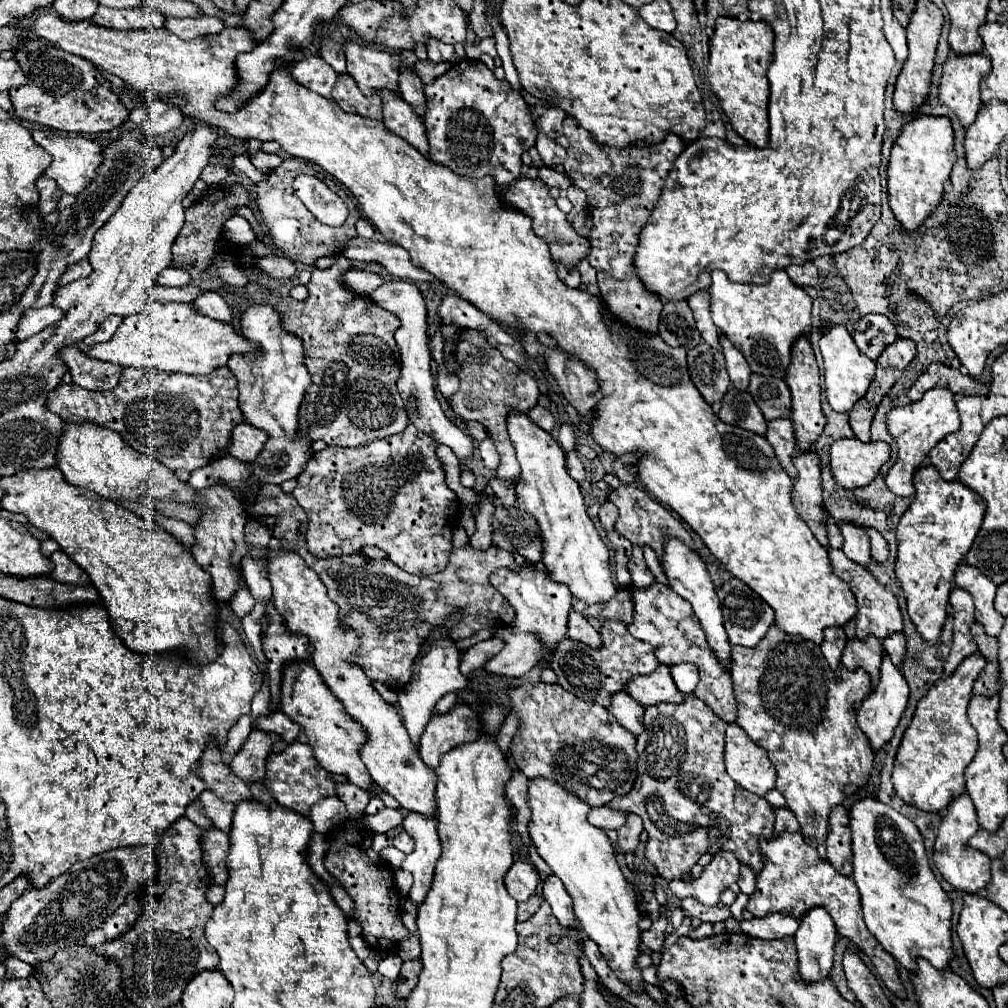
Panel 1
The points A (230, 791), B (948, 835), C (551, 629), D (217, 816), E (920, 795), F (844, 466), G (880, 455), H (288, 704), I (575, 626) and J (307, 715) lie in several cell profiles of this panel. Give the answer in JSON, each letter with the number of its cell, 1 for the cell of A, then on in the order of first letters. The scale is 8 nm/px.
{"A":1,"B":2,"C":3,"D":4,"E":5,"F":6,"G":6,"H":7,"I":8,"J":7}

